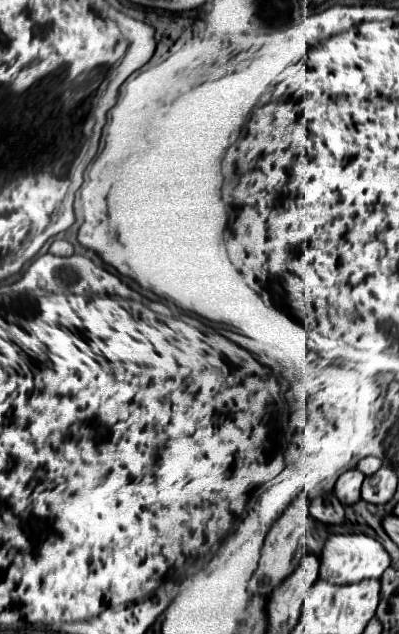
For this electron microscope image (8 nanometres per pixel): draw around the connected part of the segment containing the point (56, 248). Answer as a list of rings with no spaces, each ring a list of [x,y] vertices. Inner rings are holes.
[[[53,241],[49,247],[49,253],[59,255],[59,257],[69,257],[69,255],[73,255],[73,245],[67,241]]]

